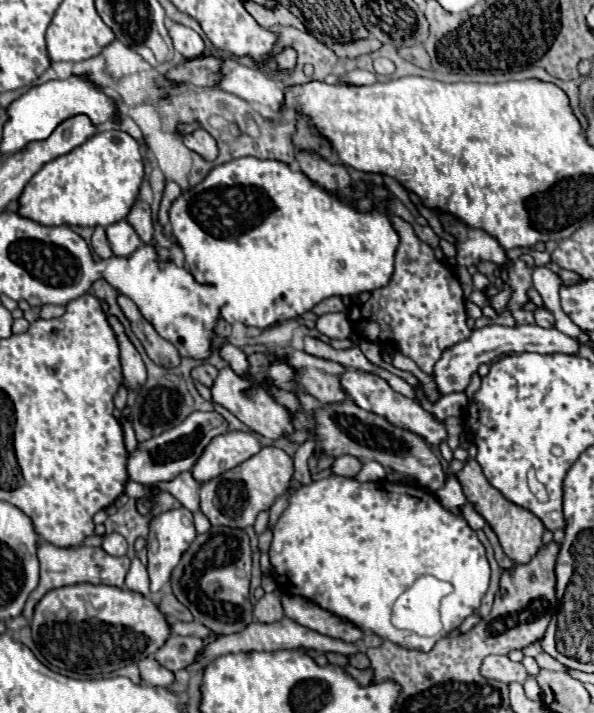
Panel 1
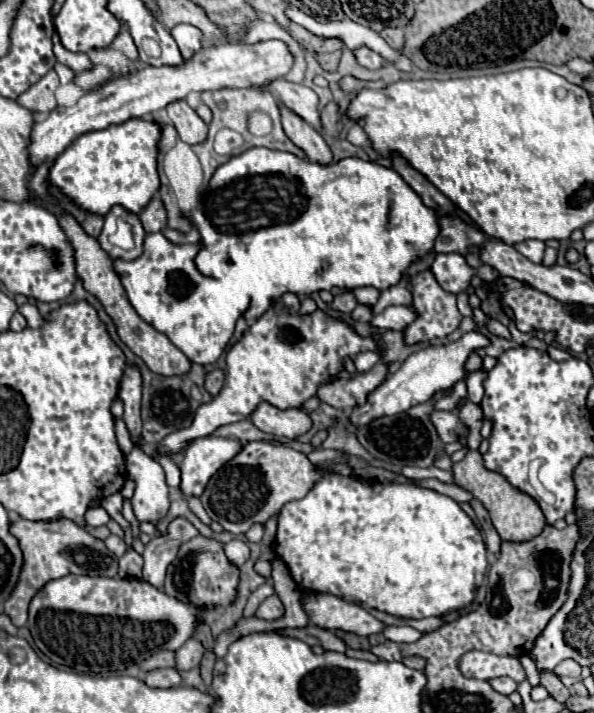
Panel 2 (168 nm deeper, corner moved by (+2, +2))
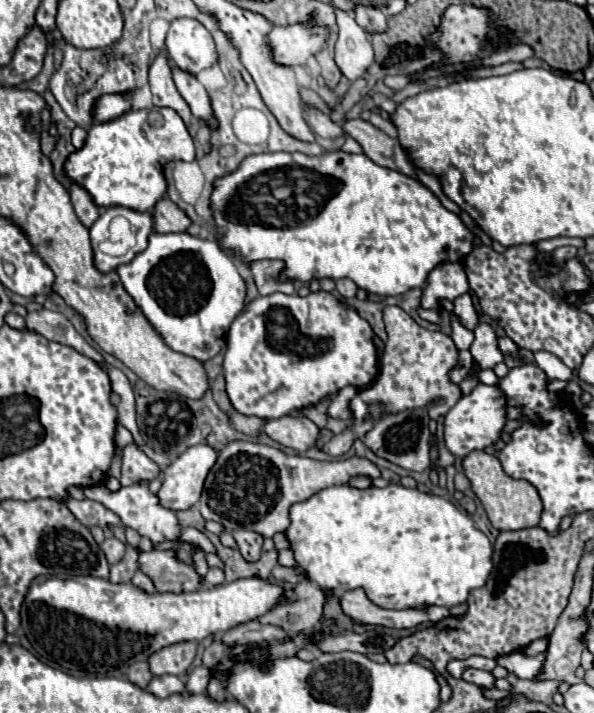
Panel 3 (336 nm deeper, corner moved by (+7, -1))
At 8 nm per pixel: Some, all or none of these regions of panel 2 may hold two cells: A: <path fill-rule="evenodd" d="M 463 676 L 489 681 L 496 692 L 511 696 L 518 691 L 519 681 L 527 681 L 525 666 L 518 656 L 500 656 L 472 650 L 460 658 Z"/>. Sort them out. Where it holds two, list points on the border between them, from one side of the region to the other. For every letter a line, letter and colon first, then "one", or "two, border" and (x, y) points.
A: two, border (489, 681), (493, 677), (503, 675), (518, 681)

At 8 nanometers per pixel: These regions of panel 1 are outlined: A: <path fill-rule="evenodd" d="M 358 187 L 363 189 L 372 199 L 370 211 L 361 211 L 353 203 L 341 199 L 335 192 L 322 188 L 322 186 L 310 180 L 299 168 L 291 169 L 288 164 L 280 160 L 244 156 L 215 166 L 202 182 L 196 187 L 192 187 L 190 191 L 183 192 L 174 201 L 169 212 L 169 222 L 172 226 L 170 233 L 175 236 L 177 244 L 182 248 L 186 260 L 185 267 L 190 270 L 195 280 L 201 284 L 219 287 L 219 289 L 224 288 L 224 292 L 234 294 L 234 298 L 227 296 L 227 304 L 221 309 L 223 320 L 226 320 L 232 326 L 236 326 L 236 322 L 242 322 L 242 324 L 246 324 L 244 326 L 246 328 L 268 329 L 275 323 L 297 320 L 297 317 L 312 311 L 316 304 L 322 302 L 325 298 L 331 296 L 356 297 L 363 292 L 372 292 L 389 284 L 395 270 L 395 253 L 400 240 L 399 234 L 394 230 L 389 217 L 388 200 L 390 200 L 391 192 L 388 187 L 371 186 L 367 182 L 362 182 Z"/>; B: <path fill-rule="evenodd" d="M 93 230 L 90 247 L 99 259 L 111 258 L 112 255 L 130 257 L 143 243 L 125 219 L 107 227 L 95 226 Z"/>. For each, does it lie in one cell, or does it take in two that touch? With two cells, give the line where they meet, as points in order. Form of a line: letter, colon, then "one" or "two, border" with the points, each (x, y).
A: one
B: two, border (105, 227), (106, 239), (113, 254)

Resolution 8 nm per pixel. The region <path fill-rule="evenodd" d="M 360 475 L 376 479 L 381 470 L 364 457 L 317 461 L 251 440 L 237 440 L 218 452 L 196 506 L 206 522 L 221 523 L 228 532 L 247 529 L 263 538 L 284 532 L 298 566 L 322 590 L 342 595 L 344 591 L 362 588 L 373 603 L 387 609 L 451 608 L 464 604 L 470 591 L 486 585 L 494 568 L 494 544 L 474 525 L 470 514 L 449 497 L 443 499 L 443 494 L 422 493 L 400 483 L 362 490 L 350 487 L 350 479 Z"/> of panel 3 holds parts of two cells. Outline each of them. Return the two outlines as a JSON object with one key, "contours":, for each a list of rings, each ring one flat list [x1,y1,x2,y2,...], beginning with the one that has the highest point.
{"contours":[[[251,440,233,441,221,449,217,454,217,460,206,475,201,498,196,504,199,512,206,522,221,523,228,529,247,529,255,531,263,538,272,538,275,533,285,532,290,526,290,507,294,503,305,501,322,489,334,485,348,485,352,477,357,476,376,479,381,475,381,470,375,463,364,457,349,457,332,459,330,461,317,461,308,459,302,454,287,454,280,449,274,449,270,445,259,444]],[[403,484,385,488,356,489,334,485,322,489,311,498,290,507,290,526,286,538,294,558,322,590,342,595,355,588,365,590,367,597,380,607,454,607,466,602,469,592,483,587,493,572,494,544,474,525,470,514,443,494,426,493]]]}

